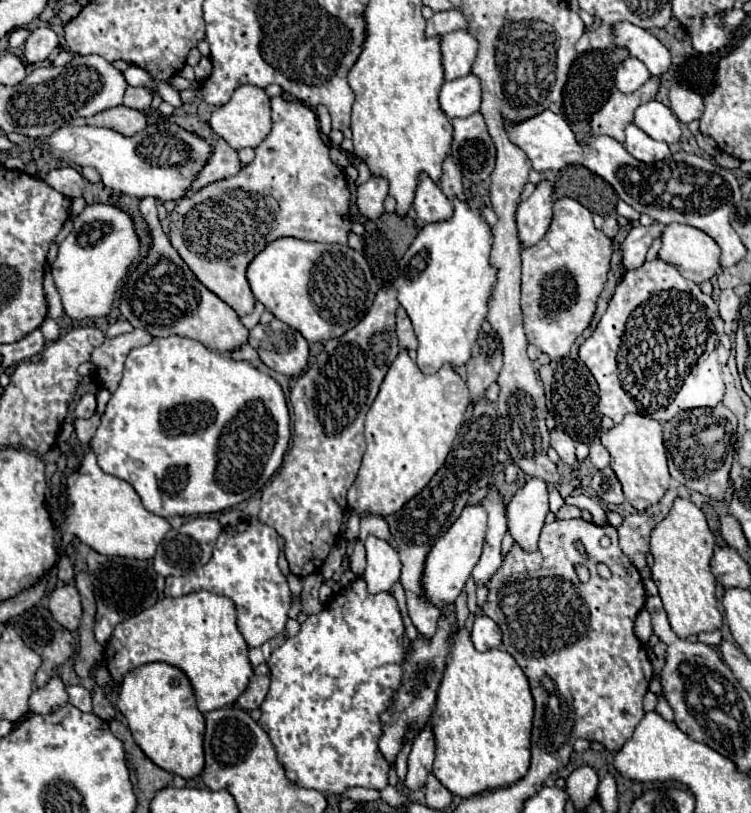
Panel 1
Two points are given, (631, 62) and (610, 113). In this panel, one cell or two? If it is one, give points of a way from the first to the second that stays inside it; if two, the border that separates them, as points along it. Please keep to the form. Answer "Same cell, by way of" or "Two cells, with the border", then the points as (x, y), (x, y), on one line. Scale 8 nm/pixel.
Two cells, with the border (614, 89), (625, 94), (632, 94), (634, 91), (638, 91), (653, 76)

